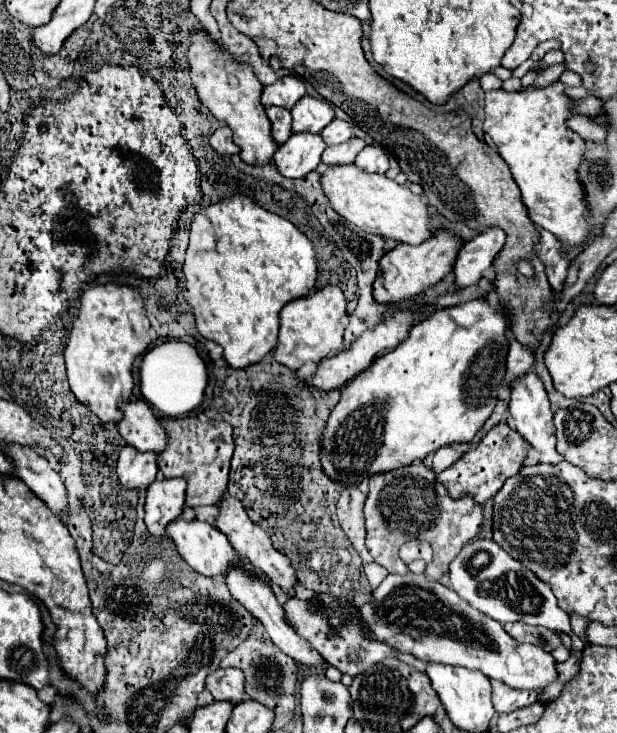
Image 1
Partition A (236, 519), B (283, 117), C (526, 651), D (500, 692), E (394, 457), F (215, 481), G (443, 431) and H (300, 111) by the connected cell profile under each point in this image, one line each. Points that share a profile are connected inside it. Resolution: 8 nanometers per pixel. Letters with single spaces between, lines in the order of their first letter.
A
B
C
D
E G
F
H

